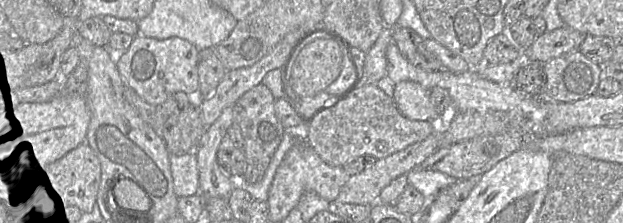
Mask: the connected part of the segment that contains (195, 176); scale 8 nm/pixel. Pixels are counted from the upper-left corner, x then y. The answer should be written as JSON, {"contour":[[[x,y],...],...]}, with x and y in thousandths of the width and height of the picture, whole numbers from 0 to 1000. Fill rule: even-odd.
{"contour":[[[311,686],[273,695],[273,758],[286,888],[319,870],[319,771]]]}

